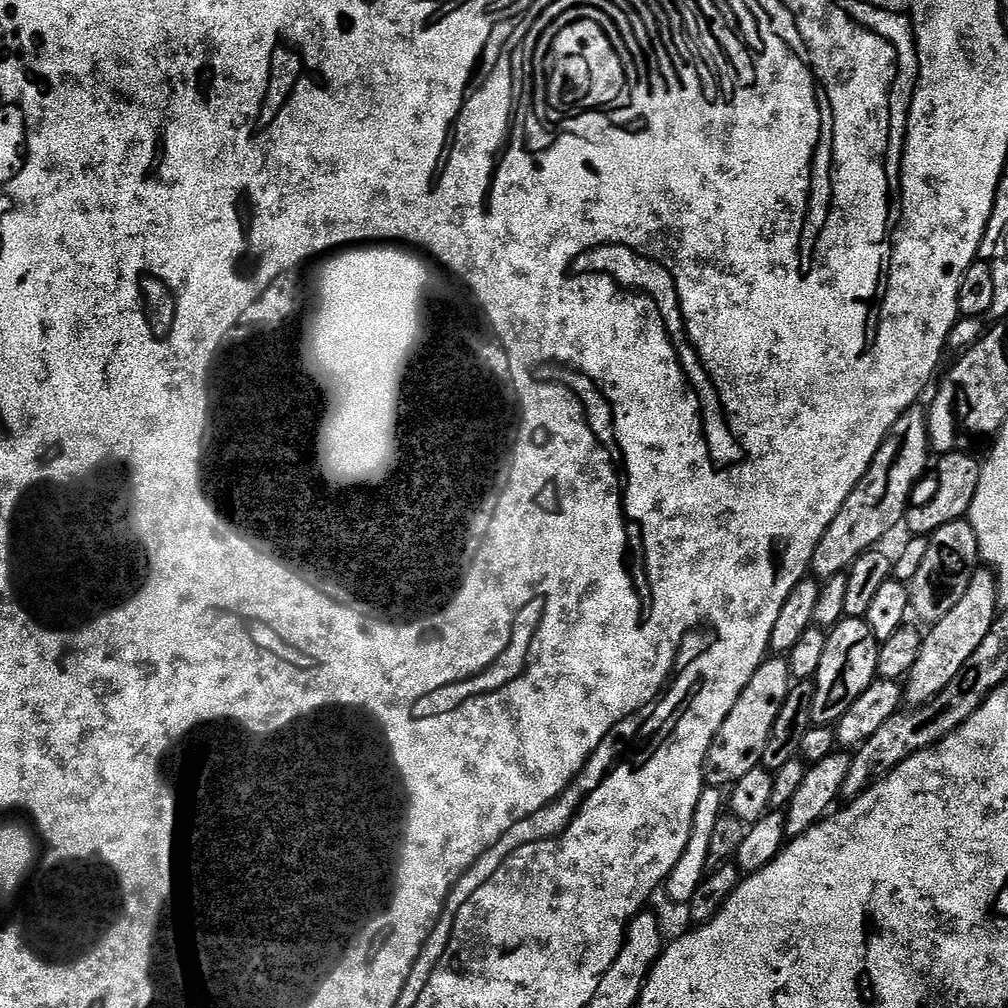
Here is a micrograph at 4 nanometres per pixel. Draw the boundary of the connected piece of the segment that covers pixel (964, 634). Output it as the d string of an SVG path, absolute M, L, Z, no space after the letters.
M987 566L977 567L970 578L970 586L966 586L966 594L958 601L958 606L946 614L937 624L931 625L923 633L918 662L908 671L906 683L903 685L904 698L909 705L929 704L938 693L950 686L950 681L958 675L958 670L966 666L970 654L978 650L982 638L990 634L990 626L994 626L998 615L1000 596L996 592L996 573Z

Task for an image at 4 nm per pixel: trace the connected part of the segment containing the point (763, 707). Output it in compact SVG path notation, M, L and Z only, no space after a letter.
M768 658L758 666L758 670L754 670L754 678L750 678L738 702L734 702L734 710L726 714L726 722L722 722L722 726L718 726L718 734L714 734L714 742L704 763L704 782L707 787L727 789L744 775L750 774L750 770L761 767L760 759L762 750L766 750L766 738L770 738L770 730L774 730L778 710L782 710L782 702L786 702L793 683L787 659Z

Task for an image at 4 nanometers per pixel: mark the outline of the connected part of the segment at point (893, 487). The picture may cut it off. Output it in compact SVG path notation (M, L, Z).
M913 406L902 414L902 418L898 418L898 422L894 422L862 482L858 482L850 498L846 498L842 510L838 510L838 518L834 518L826 534L822 534L812 559L810 572L813 577L826 581L831 576L841 575L863 552L875 549L879 545L876 543L895 524L903 521L904 513L910 507L908 495L919 482L920 475L927 470L928 456L928 418L923 407Z

